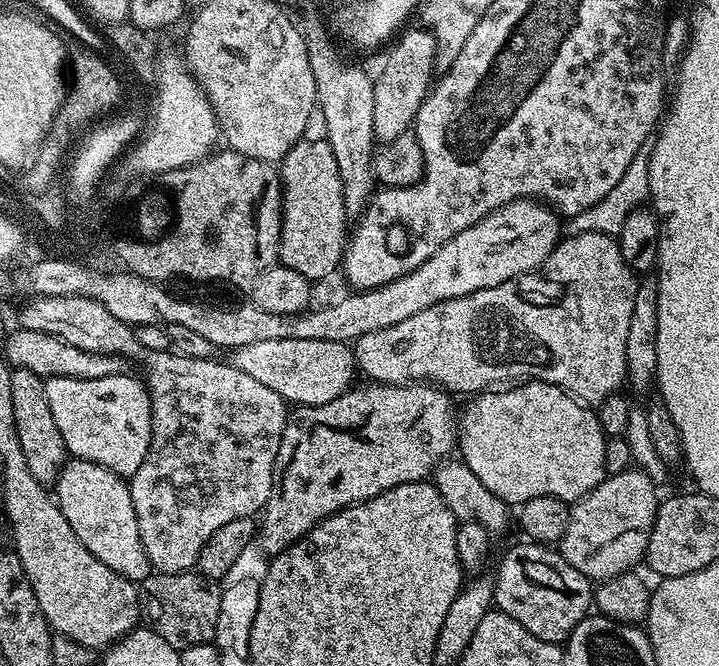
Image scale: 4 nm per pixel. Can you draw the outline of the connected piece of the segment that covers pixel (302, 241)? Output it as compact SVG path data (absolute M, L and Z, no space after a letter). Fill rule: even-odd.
M300 139L278 164L282 189L278 260L290 270L298 270L309 282L324 280L341 267L350 235L350 213L344 209L338 162L334 162L334 150L327 139L319 139Z

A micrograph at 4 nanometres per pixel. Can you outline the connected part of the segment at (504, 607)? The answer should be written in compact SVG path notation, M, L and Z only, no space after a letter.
M533 541L512 547L494 574L495 607L521 622L535 637L552 643L565 643L569 634L589 615L594 588L588 577L570 566L563 555Z

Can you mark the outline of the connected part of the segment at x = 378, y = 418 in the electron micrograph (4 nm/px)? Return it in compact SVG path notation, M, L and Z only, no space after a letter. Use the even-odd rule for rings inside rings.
M364 382L361 388L349 387L347 391L334 398L333 401L326 402L325 405L314 405L312 407L296 406L291 409L288 421L282 434L282 442L278 446L276 455L276 465L272 471L273 486L270 498L264 504L262 517L264 516L264 526L259 527L258 540L261 547L269 554L275 554L286 550L295 540L301 538L316 527L320 521L328 516L333 516L341 508L350 508L361 500L369 500L386 490L390 490L399 484L414 484L431 477L441 463L447 461L453 455L458 444L458 408L452 405L453 397L449 395L443 387L433 386L428 382L413 382L410 384L378 384L375 382Z

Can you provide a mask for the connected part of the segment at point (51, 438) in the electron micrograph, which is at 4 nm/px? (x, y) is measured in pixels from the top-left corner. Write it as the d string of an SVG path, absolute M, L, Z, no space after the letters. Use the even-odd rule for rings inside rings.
M12 368L10 398L14 401L14 426L18 426L18 442L22 442L22 454L26 454L30 474L34 474L40 484L48 486L60 475L66 460L66 449L58 422L54 422L54 414L50 414L50 402L46 402L44 382L45 377L30 369Z

